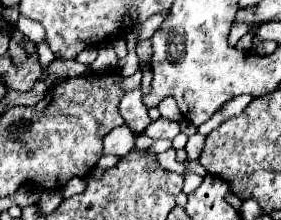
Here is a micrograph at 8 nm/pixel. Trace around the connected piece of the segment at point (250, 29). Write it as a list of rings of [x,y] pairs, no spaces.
[[[235,21],[235,23],[233,23],[233,27],[231,27],[231,33],[229,33],[228,36],[229,45],[237,45],[237,41],[239,41],[243,35],[247,35],[247,33],[255,35],[259,27],[261,27],[261,25],[247,25],[247,23]]]

